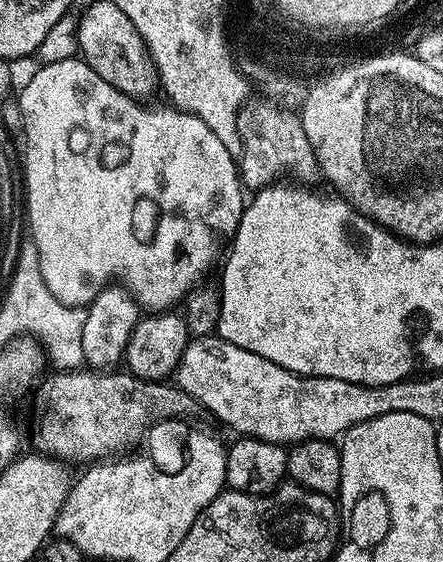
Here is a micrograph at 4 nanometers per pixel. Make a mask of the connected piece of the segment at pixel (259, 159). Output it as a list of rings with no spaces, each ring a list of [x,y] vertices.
[[[252,101],[241,107],[240,116],[236,118],[241,137],[238,156],[241,184],[249,192],[255,193],[261,187],[271,187],[285,177],[300,181],[303,175],[315,176],[318,168],[314,149],[306,137],[306,129],[302,129],[299,114],[295,110],[278,107],[275,103],[259,102]]]

